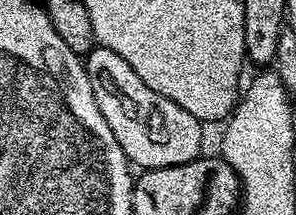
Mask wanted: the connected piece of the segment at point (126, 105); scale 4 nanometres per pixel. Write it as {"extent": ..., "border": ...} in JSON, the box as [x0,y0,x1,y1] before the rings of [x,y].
{"extent":[83,47,202,170],"border":[[[94,47],[84,54],[83,60],[87,79],[91,79],[95,103],[99,103],[99,111],[103,119],[107,119],[107,127],[111,127],[111,135],[115,135],[119,147],[123,147],[129,162],[146,170],[197,160],[202,152],[202,122],[183,111],[183,107],[171,103],[171,99],[151,91],[151,87],[131,71],[131,63],[127,63],[127,59],[119,59],[115,51]]]}

